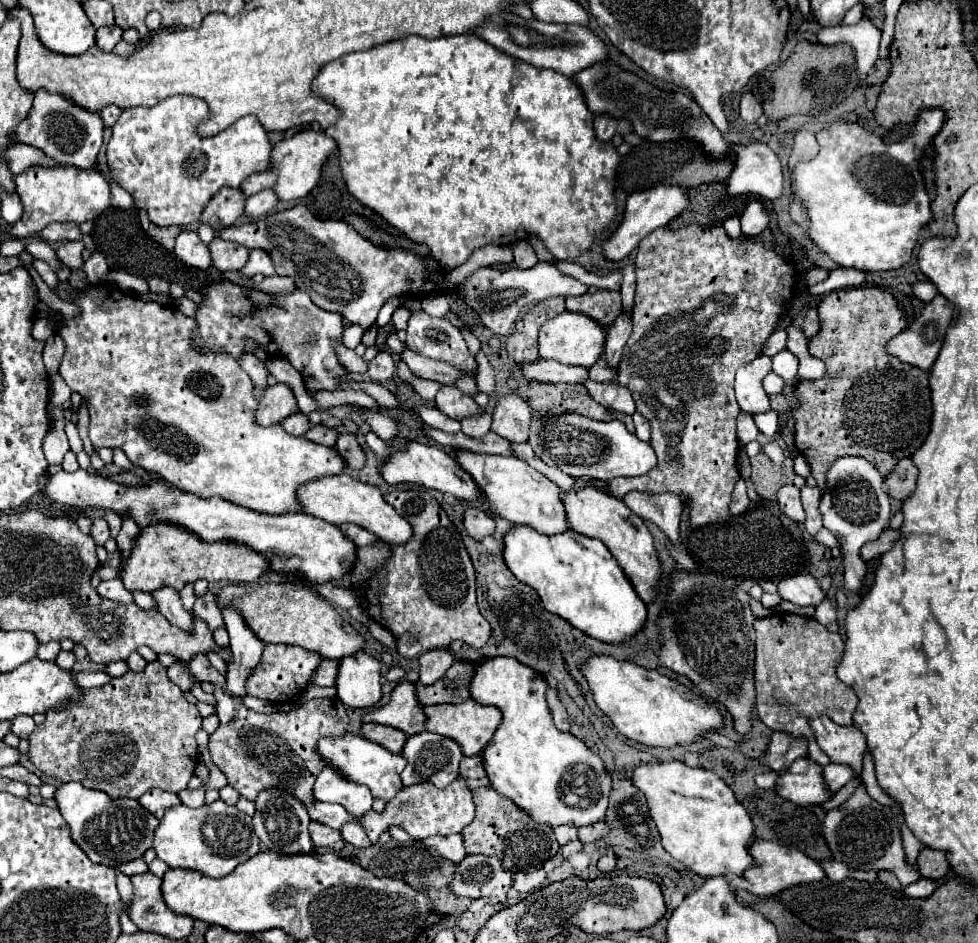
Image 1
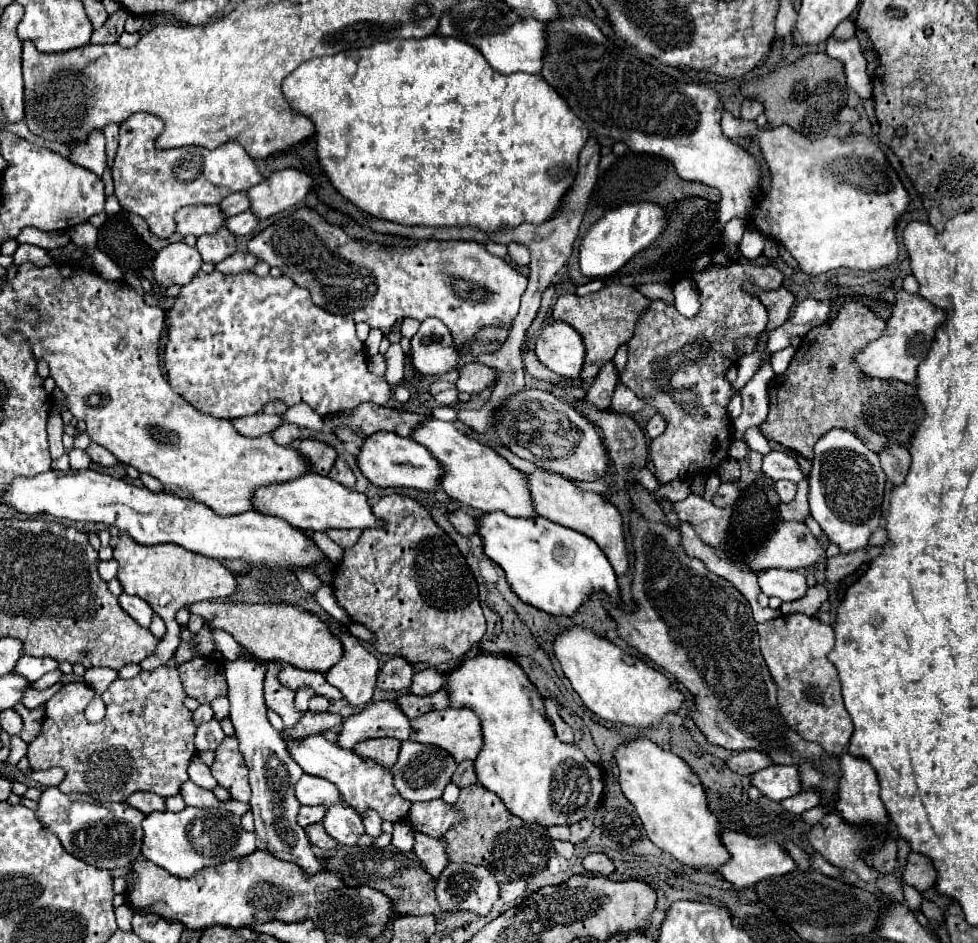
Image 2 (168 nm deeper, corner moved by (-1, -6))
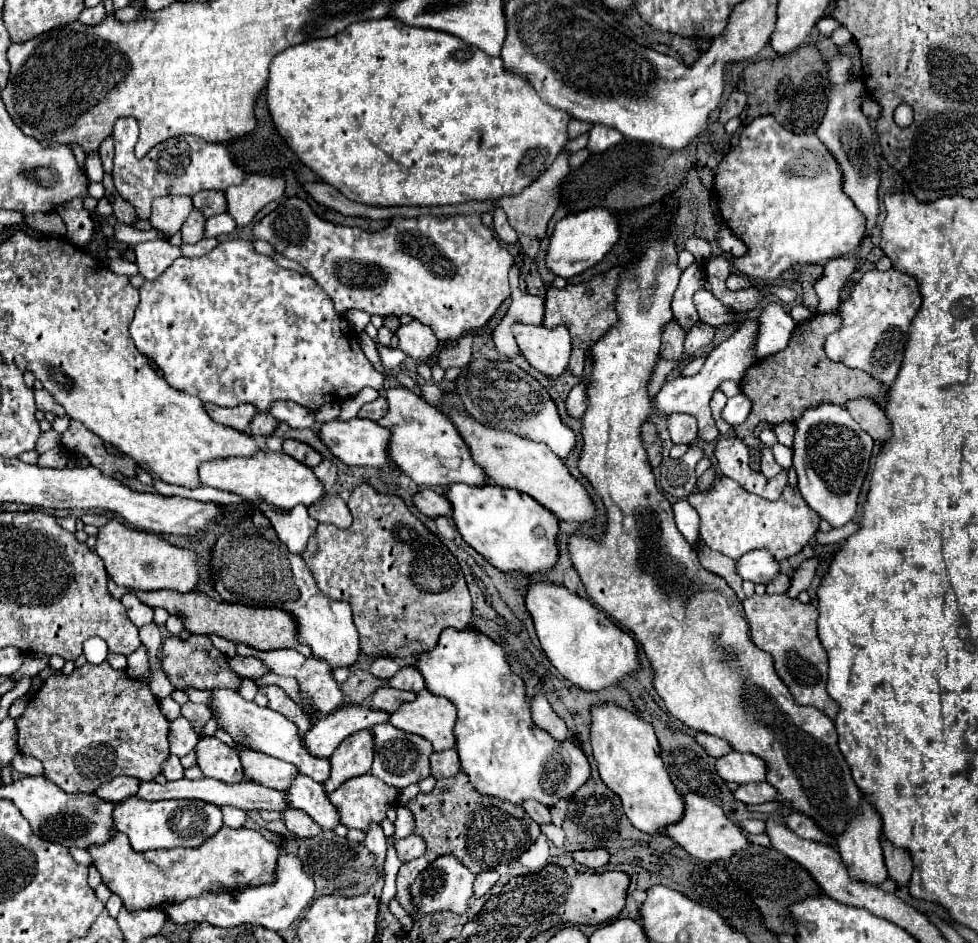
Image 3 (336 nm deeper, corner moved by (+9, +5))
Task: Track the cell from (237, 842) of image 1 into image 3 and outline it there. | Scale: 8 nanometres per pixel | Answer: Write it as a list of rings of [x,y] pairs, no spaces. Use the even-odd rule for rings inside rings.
[[[135,796],[119,802],[113,810],[115,828],[127,834],[133,850],[171,850],[171,848],[199,848],[215,832],[223,828],[223,812],[219,806],[203,800],[161,800],[145,802]]]

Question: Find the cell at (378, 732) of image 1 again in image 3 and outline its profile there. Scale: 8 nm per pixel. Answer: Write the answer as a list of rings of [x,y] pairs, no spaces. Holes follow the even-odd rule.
[[[359,730],[345,738],[329,758],[331,776],[325,782],[325,792],[333,792],[347,778],[361,776],[371,770],[373,762],[373,732]]]

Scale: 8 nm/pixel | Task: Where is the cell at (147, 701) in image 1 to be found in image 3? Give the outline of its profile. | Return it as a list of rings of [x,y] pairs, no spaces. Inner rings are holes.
[[[109,662],[85,664],[73,674],[57,672],[49,676],[39,692],[29,700],[27,710],[17,718],[19,752],[43,762],[45,776],[65,792],[95,792],[117,776],[155,780],[161,764],[169,758],[169,720],[159,710],[159,700],[149,688],[149,678],[131,678],[125,670],[115,670]]]

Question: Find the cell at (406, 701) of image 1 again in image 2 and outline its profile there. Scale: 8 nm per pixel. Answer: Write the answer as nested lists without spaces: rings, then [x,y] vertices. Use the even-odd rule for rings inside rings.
[[[381,701],[369,703],[363,711],[349,715],[337,737],[337,745],[353,749],[355,743],[375,737],[395,737],[405,741],[409,739],[409,733],[409,719],[403,717],[403,711],[399,711],[395,701]]]

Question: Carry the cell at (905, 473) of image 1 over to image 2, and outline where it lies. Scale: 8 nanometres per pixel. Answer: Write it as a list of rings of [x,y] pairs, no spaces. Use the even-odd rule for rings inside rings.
[[[895,443],[887,445],[887,449],[879,451],[879,459],[881,459],[881,467],[883,467],[887,479],[893,485],[899,485],[905,481],[905,475],[911,465],[911,457],[903,445],[895,445]]]

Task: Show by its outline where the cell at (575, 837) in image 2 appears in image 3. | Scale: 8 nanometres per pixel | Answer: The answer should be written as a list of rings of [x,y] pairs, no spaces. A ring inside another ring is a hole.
[[[561,800],[561,802],[557,802],[557,806],[551,808],[551,818],[553,818],[555,826],[561,826],[563,820],[567,818],[567,806],[569,806],[569,802]]]

